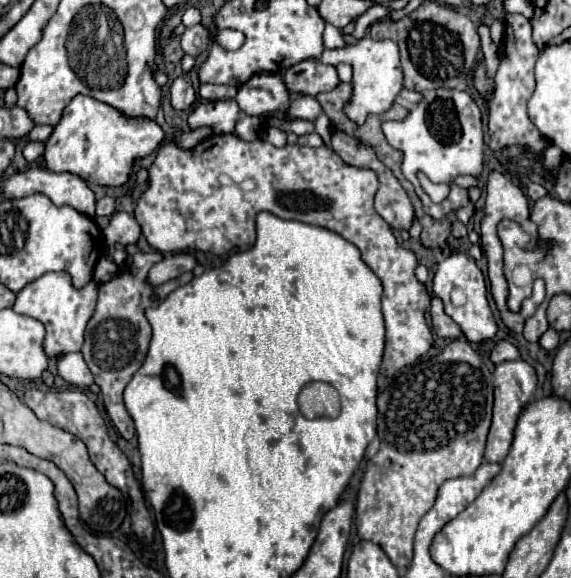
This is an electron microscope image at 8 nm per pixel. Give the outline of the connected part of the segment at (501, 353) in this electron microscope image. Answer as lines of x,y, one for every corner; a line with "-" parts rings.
500,341
494,349
492,349
492,353
490,353
490,359
492,359
492,363
502,363
502,361
508,361
508,359
518,359
520,357
520,353
518,353
518,349
510,343
510,341

